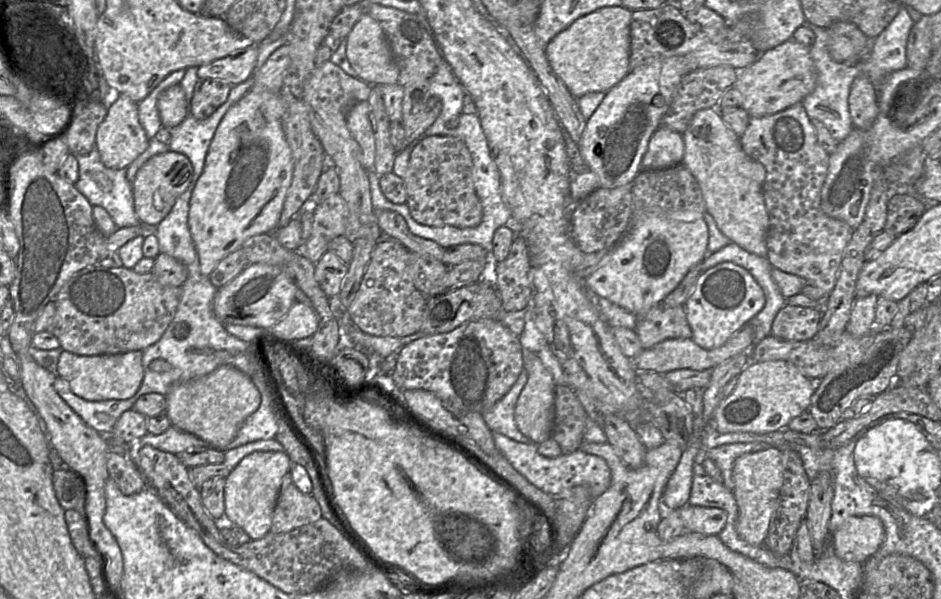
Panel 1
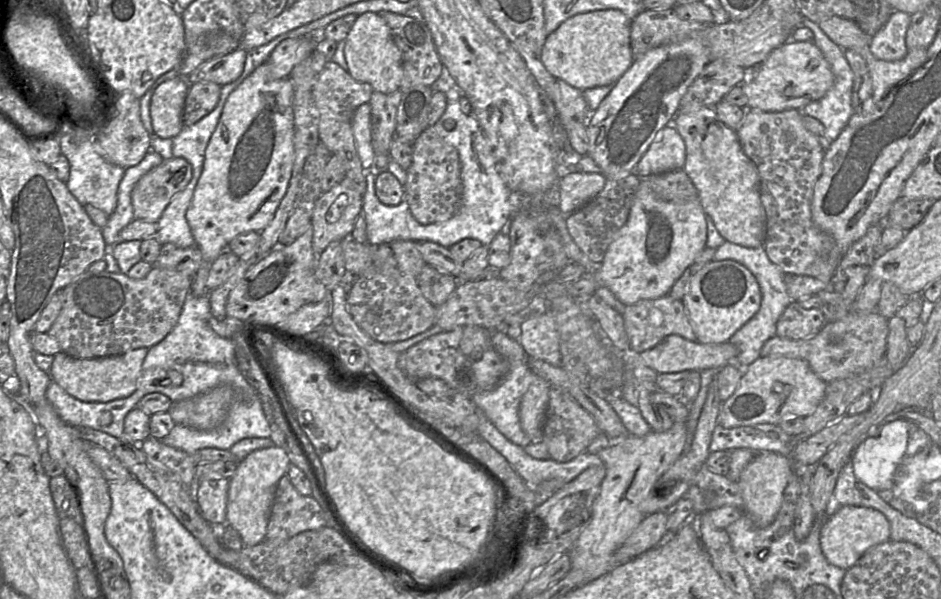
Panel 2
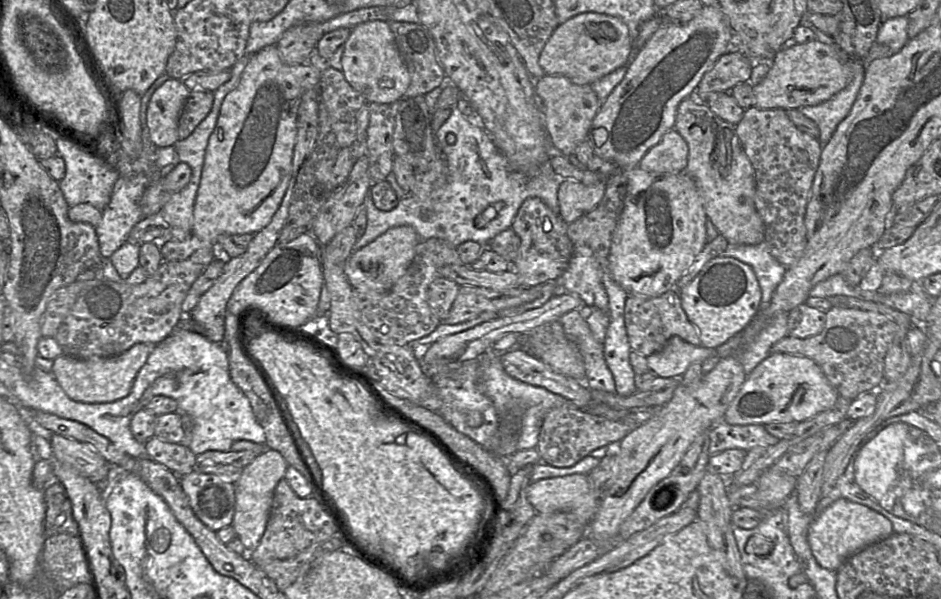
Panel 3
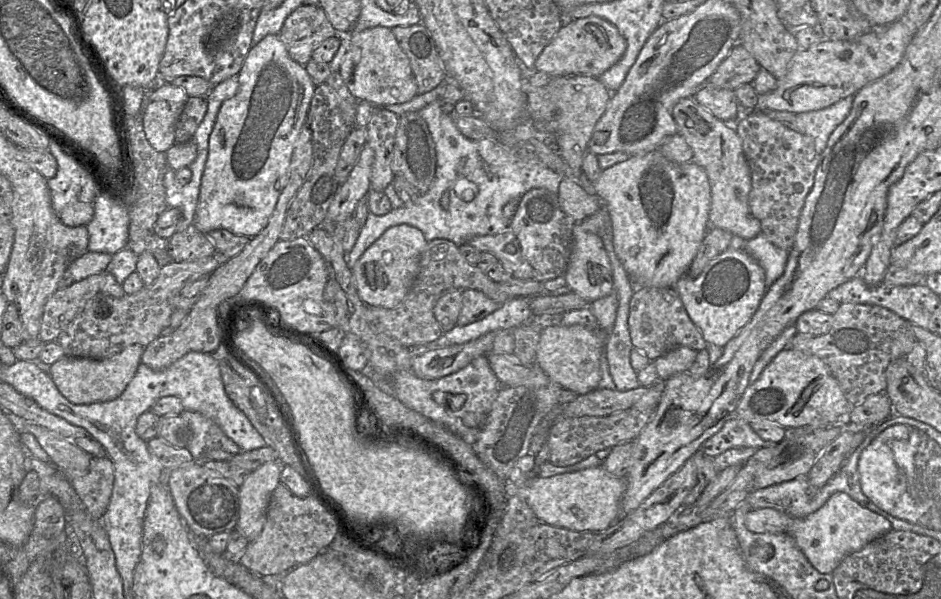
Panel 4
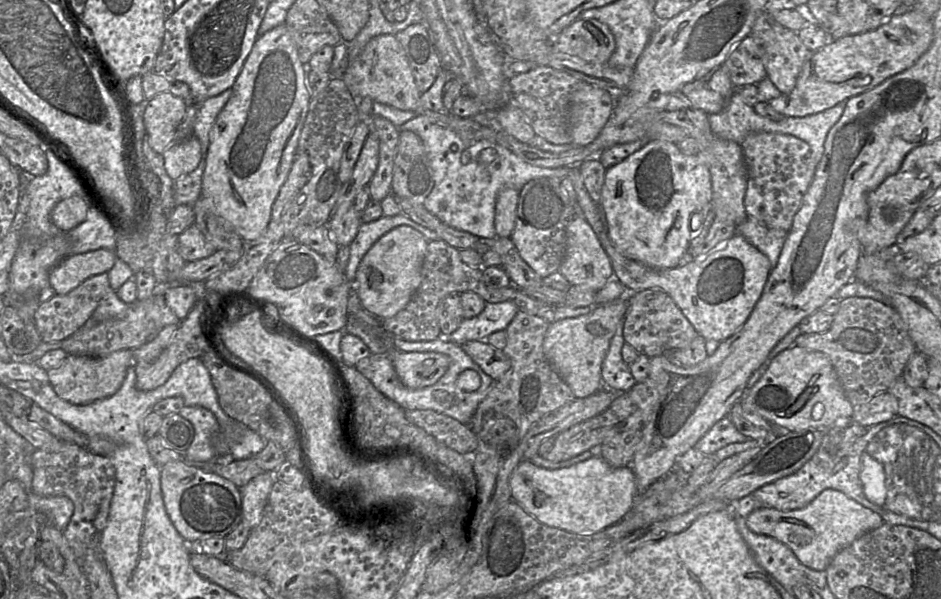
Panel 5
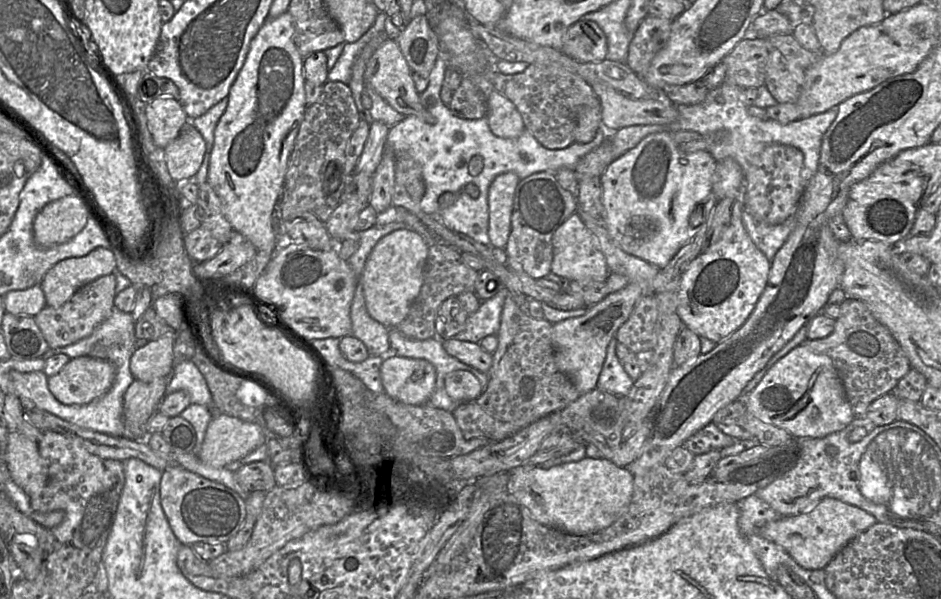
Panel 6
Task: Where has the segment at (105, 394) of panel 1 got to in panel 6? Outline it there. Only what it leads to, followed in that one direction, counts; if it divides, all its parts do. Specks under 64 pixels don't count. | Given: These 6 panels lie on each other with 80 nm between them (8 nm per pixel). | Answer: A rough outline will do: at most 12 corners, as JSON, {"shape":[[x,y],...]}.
{"shape":[[82,356],[48,377],[62,404],[104,395],[112,362]]}

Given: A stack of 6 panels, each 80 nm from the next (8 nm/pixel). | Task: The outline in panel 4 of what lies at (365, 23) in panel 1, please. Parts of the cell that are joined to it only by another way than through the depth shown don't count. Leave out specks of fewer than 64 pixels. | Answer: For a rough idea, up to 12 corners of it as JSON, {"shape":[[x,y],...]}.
{"shape":[[390,28],[348,37],[339,71],[351,94],[374,106],[417,94]]}

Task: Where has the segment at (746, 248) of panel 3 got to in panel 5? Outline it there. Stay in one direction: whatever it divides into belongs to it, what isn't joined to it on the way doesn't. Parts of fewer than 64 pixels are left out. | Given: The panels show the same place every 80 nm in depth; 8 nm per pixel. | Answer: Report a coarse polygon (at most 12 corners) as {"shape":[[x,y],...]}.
{"shape":[[751,218],[737,232],[776,266],[788,232]]}

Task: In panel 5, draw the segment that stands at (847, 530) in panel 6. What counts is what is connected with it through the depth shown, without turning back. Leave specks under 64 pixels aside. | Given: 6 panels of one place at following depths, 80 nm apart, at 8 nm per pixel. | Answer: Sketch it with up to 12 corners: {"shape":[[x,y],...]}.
{"shape":[[827,489],[804,508],[760,508],[747,527],[825,571],[884,524]]}

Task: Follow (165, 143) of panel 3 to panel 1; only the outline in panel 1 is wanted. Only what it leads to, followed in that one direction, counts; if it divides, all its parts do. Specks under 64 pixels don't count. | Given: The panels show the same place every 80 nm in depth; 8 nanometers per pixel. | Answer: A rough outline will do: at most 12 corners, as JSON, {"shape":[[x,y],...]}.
{"shape":[[177,84],[159,95],[162,127],[178,126],[188,114],[183,88]]}

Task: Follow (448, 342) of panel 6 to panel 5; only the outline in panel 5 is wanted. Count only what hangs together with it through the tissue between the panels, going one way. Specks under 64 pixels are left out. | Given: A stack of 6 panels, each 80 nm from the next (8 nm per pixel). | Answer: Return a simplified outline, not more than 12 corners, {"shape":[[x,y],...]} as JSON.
{"shape":[[486,341],[461,348],[494,381],[510,359]]}

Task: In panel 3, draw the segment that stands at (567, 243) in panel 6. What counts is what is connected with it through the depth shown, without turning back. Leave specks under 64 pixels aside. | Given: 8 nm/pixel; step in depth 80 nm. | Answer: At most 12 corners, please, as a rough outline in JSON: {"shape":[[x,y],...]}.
{"shape":[[574,245],[558,279],[587,306],[608,313],[604,266]]}

